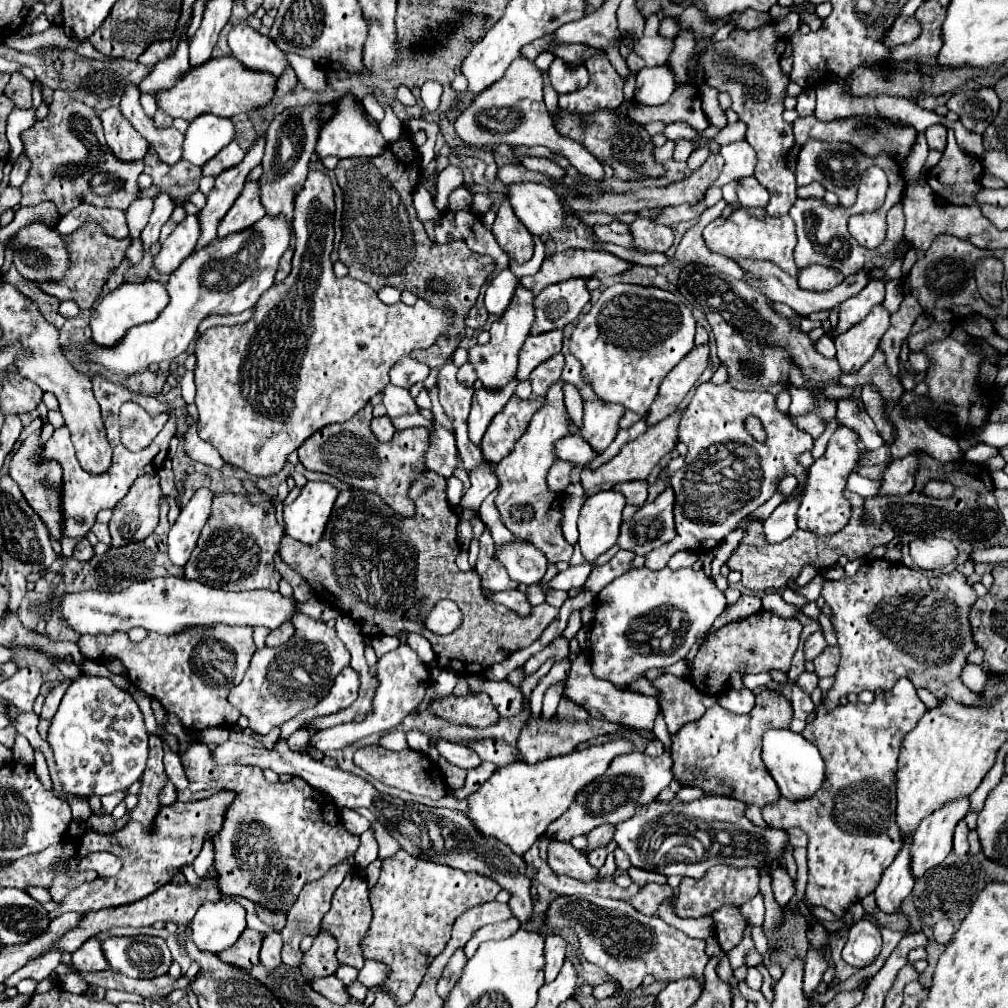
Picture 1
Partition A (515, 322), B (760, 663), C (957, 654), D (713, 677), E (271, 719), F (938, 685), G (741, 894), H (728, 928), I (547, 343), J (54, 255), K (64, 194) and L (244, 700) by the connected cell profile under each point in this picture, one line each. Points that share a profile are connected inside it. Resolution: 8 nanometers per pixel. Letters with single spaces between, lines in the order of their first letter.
A
B D
C F
E L
G
H
I
J
K

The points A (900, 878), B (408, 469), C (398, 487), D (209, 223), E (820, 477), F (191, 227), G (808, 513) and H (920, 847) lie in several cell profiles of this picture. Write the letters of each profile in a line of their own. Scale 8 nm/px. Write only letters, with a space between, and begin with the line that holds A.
A
B C
D
E G
F
H

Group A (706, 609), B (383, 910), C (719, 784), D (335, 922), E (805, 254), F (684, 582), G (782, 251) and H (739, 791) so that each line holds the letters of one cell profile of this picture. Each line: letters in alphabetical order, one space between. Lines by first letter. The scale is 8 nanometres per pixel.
A F
B
C H
D
E
G

